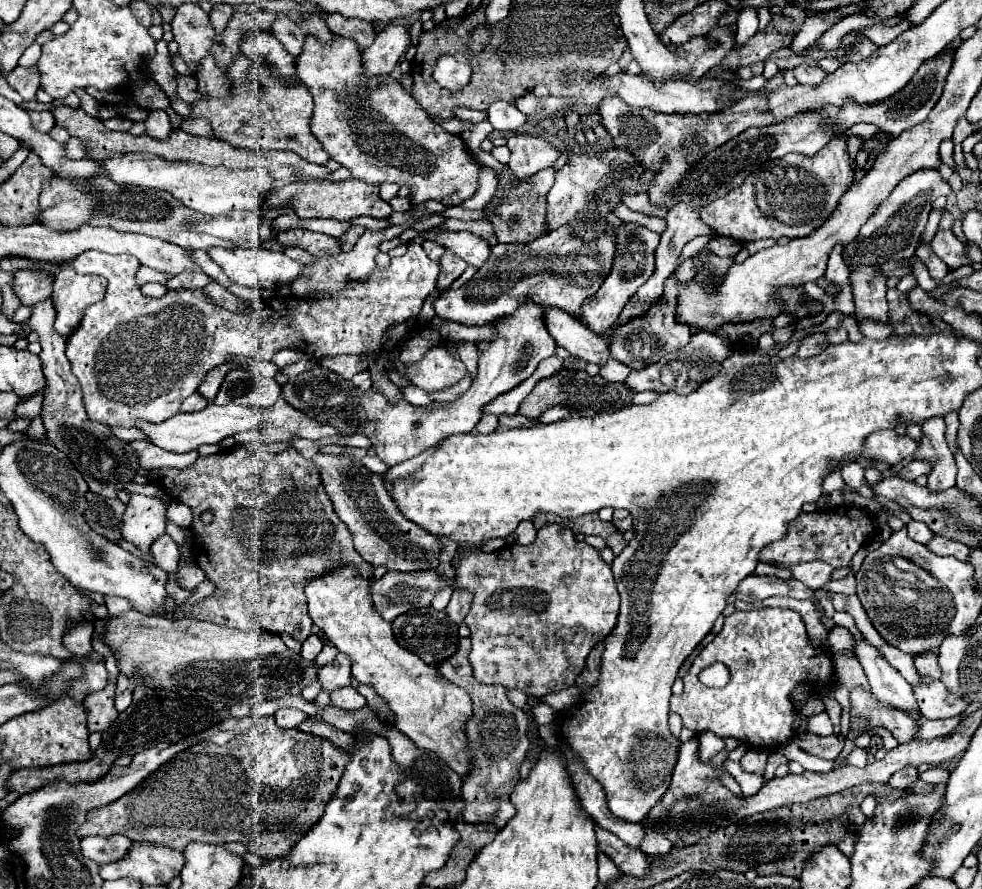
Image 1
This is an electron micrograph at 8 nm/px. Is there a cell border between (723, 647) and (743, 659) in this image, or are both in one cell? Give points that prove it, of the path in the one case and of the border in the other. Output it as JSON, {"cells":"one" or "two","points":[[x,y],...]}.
{"cells":"one","points":[[735,654]]}

